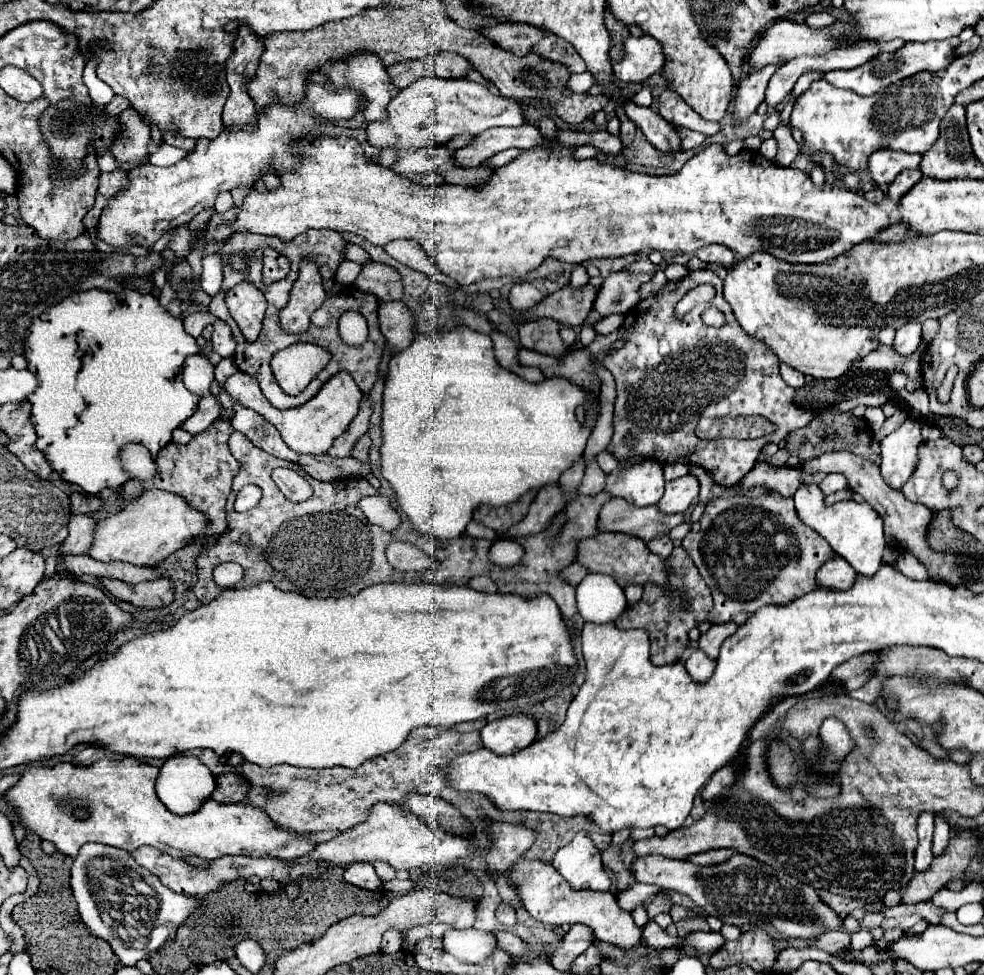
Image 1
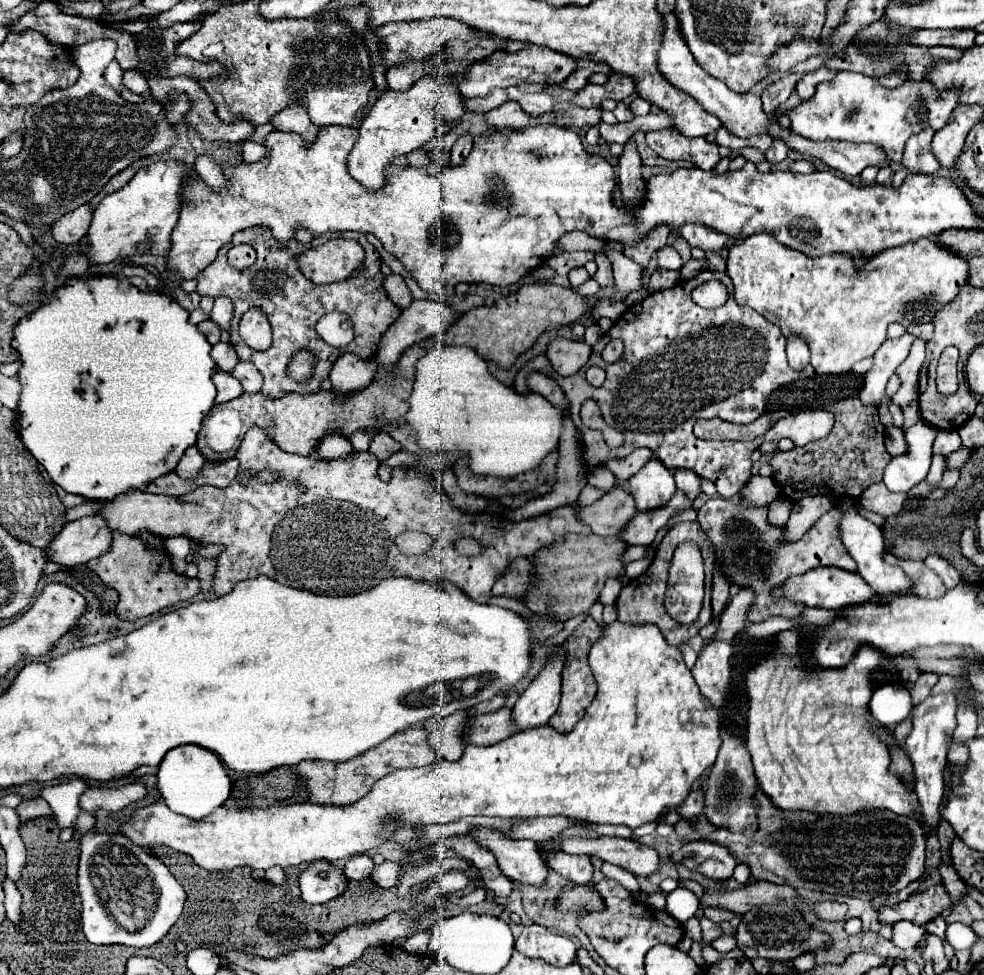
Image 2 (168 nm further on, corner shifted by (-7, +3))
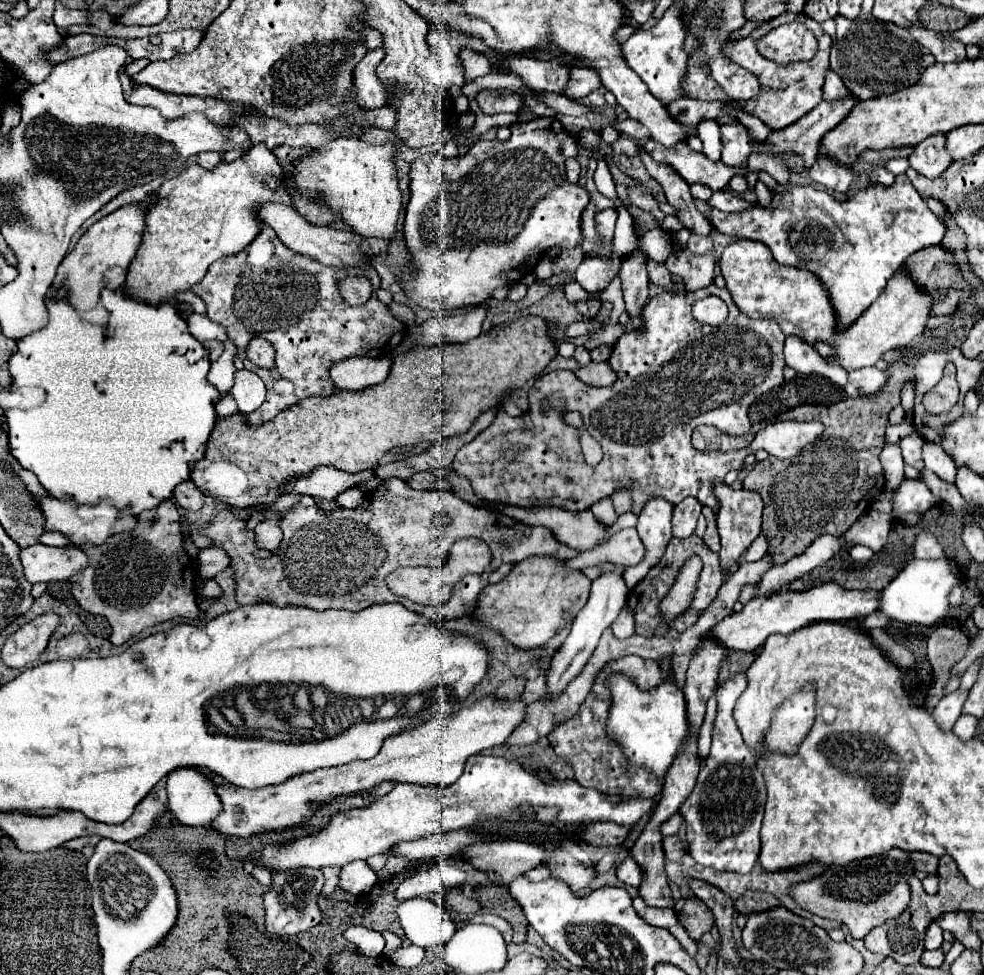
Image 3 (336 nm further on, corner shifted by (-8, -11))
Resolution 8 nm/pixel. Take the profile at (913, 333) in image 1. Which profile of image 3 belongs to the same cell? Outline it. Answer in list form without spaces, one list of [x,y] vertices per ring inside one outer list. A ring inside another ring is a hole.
[[[862,367],[858,371],[848,371],[848,383],[844,387],[846,395],[848,397],[870,397],[870,395],[876,395],[884,383],[886,383],[888,375],[886,371],[880,371],[876,367]]]

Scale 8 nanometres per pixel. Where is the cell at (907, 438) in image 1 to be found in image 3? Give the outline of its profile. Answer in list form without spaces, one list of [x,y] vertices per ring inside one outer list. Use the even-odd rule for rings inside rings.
[[[904,479],[902,485],[896,489],[896,497],[894,497],[894,513],[926,513],[936,505],[934,495],[930,493],[930,489],[920,481],[910,481]]]

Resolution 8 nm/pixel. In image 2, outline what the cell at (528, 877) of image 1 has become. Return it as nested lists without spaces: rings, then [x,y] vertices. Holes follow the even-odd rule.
[[[569,885],[561,891],[555,907],[559,911],[593,913],[605,909],[605,901],[601,901],[601,895],[597,895],[593,885]]]

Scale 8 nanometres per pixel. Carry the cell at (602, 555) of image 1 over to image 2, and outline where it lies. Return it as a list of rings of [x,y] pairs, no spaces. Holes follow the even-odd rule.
[[[565,535],[559,543],[543,549],[533,557],[541,587],[529,591],[527,609],[539,615],[551,615],[557,621],[587,613],[589,607],[599,599],[601,589],[609,577],[621,577],[625,573],[623,555],[629,549],[619,537],[597,537],[597,535]]]

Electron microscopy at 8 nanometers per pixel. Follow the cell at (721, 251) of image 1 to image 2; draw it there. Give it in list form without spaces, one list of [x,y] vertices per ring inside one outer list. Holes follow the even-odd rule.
[[[687,223],[685,227],[681,227],[681,237],[685,237],[685,241],[691,247],[699,247],[703,251],[713,251],[713,253],[721,253],[727,245],[727,235],[695,223]]]

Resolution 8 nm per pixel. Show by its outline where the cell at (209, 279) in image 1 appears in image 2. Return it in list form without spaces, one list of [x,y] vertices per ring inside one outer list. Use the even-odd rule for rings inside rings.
[[[217,297],[217,299],[215,299],[213,313],[211,313],[211,319],[213,319],[215,323],[219,323],[223,331],[227,331],[231,317],[233,317],[233,305],[231,305],[229,297]]]

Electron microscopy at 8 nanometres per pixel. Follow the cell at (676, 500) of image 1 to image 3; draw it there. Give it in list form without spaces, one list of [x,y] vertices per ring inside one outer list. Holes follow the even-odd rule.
[[[622,529],[622,531],[614,533],[614,537],[608,543],[582,551],[576,557],[566,559],[564,563],[570,569],[584,569],[590,565],[598,565],[600,561],[610,561],[610,563],[616,563],[622,567],[630,567],[630,565],[640,563],[644,559],[644,553],[646,553],[646,549],[644,549],[644,543],[640,541],[636,529]]]

